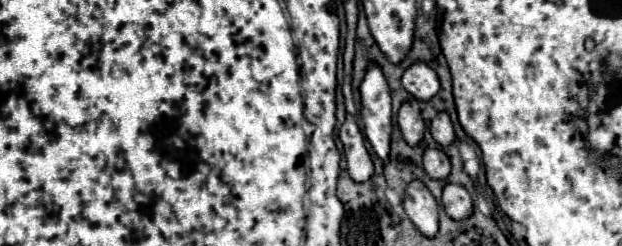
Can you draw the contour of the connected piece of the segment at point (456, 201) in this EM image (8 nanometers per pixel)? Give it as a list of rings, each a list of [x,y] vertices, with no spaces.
[[[449,183],[443,189],[443,207],[451,219],[461,221],[473,213],[473,199],[465,187]]]

